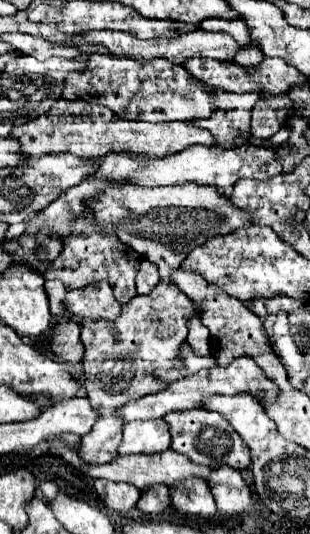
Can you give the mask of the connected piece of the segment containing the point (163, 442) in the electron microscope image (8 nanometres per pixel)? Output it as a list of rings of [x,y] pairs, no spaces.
[[[145,420],[131,422],[123,426],[123,440],[117,446],[117,456],[129,454],[153,454],[163,452],[171,446],[171,436],[167,432],[165,420]]]

